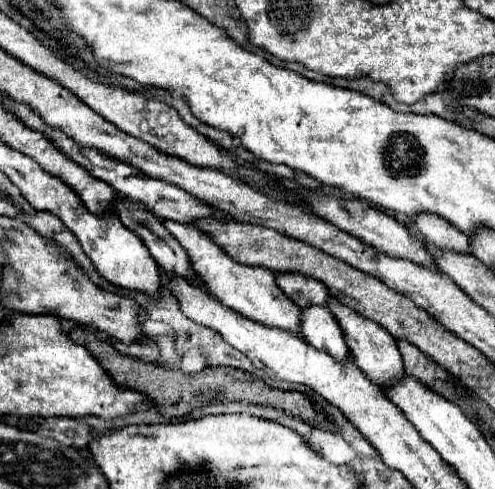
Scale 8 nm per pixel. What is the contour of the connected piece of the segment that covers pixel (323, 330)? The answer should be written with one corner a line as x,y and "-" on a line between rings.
310,305
300,313
300,335
306,343
316,349
328,351
334,359
348,357
348,345
344,343
344,335
324,305

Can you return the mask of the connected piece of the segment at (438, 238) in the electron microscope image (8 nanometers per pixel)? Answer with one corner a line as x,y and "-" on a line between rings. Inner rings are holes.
416,215
416,227
424,235
428,247
444,247
450,251
468,251
468,237
460,233
452,223
442,219
440,215

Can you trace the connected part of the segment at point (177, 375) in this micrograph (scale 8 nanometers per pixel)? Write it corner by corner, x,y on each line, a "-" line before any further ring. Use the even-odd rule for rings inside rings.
74,329
70,331
70,337
84,345
90,353
94,353
94,357
102,363
102,367
108,371
108,375
122,387
128,389
138,389
140,393
144,393
146,397
150,397
160,411
166,417
188,417
192,411
202,409
206,405
210,405
212,401
248,401
248,403
260,403
260,405
270,405
270,407
280,407
288,413
292,413
294,417
300,417
302,421
314,425
314,427
322,427
322,419
324,415
320,411
316,411
312,399
306,393
298,393
298,391
282,391
282,389
272,389
268,387
262,379
240,371
240,369
232,369
232,367
206,367
200,373
182,373
182,371
174,371
156,365
156,363
140,363
134,357
126,357
122,355
112,343
98,339
94,333
86,331
86,329

